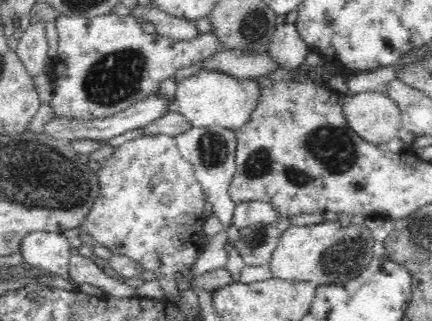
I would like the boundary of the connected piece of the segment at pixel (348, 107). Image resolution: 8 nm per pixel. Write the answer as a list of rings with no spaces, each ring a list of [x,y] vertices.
[[[383,90],[347,96],[342,101],[349,126],[368,142],[383,146],[384,143],[398,138],[398,132],[403,128],[402,110],[397,106],[397,102],[386,95]]]

